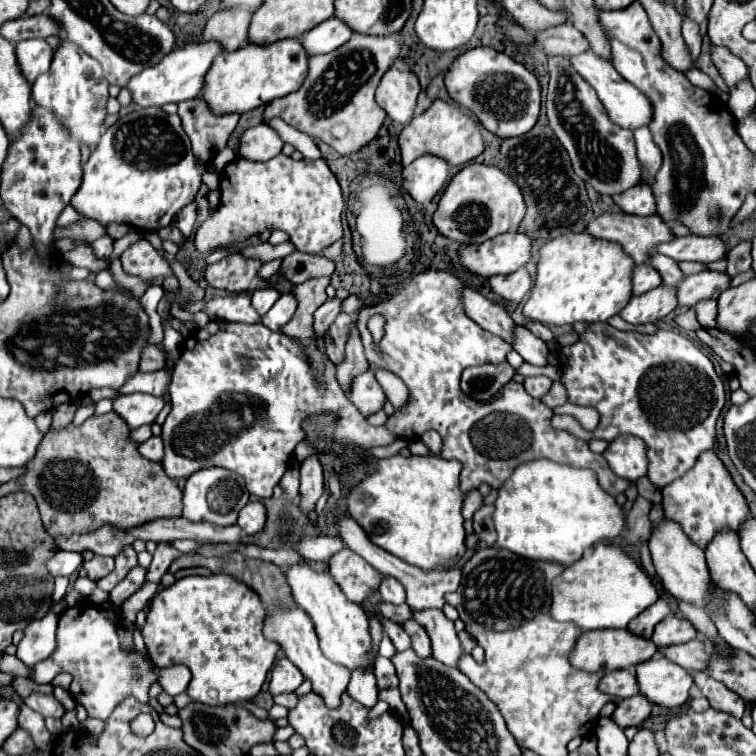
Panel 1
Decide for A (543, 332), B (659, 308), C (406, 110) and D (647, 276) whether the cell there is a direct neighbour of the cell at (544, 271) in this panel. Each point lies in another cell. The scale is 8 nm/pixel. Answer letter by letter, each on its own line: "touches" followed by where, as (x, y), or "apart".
A: touches (537, 322)
B: touches (626, 304)
C: apart
D: touches (631, 280)

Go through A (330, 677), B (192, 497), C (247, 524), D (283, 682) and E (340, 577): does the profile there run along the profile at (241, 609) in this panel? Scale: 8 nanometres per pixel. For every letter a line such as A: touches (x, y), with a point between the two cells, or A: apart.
A: touches (266, 636)
B: apart
C: apart
D: touches (274, 662)
E: apart

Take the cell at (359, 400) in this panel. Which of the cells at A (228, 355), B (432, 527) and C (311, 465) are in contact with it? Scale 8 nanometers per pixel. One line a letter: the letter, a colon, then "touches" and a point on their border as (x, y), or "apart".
A: touches (357, 407)
B: apart
C: apart

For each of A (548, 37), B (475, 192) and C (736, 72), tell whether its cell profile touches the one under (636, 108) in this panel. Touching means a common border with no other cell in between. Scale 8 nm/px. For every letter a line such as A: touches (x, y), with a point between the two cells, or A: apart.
A: touches (579, 53)
B: apart
C: apart

